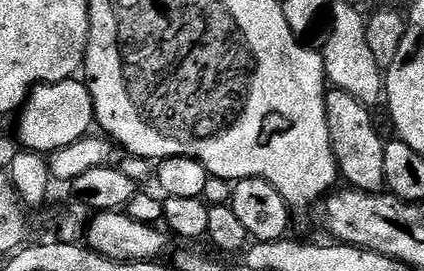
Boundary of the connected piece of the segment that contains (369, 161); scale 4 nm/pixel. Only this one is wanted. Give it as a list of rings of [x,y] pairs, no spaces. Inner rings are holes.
[[[330,87],[325,94],[325,113],[327,114],[327,130],[329,131],[329,141],[333,157],[337,163],[337,171],[342,181],[346,180],[350,189],[359,192],[380,193],[385,188],[385,171],[383,170],[383,158],[385,157],[386,141],[381,140],[377,133],[377,128],[373,125],[371,115],[365,113],[364,105],[353,100],[350,94],[335,87]]]

